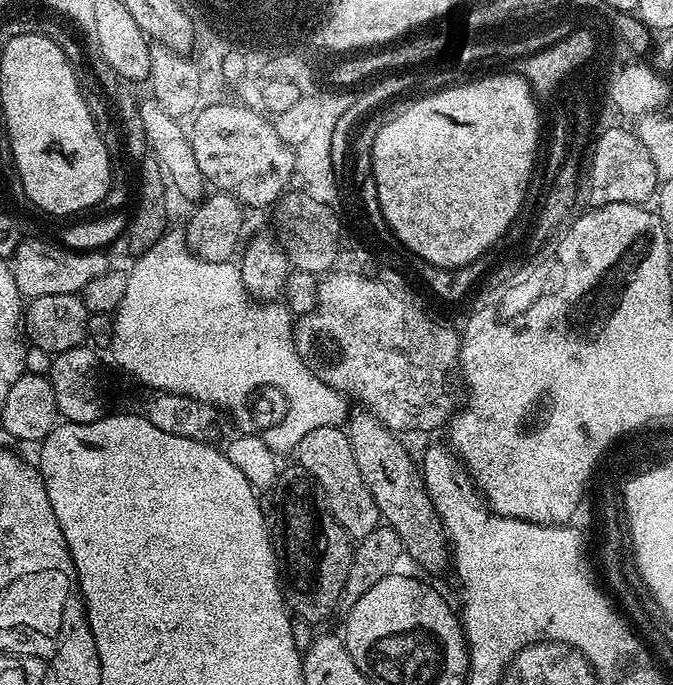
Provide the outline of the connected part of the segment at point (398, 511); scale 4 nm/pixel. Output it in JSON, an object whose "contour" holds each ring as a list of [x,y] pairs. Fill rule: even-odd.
{"contour":[[[367,410],[353,411],[346,421],[348,441],[354,450],[354,462],[358,462],[358,470],[362,474],[362,482],[366,482],[366,490],[374,498],[378,506],[383,523],[393,528],[400,539],[401,549],[416,564],[436,572],[439,568],[448,568],[450,564],[450,545],[448,536],[444,533],[444,523],[440,521],[440,515],[436,513],[436,507],[432,505],[432,499],[428,497],[428,491],[424,488],[424,477],[421,469],[408,457],[404,444],[399,435],[387,428],[374,413]]]}

